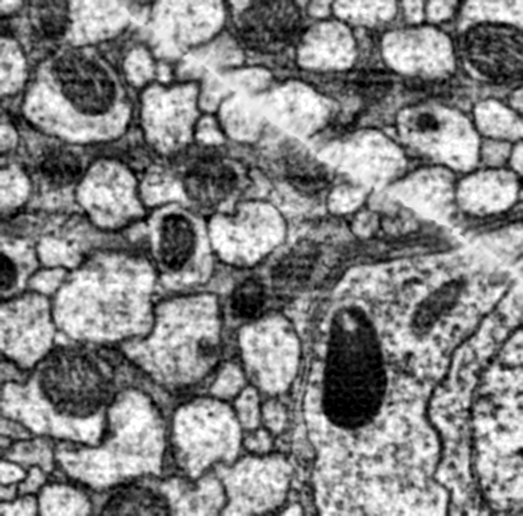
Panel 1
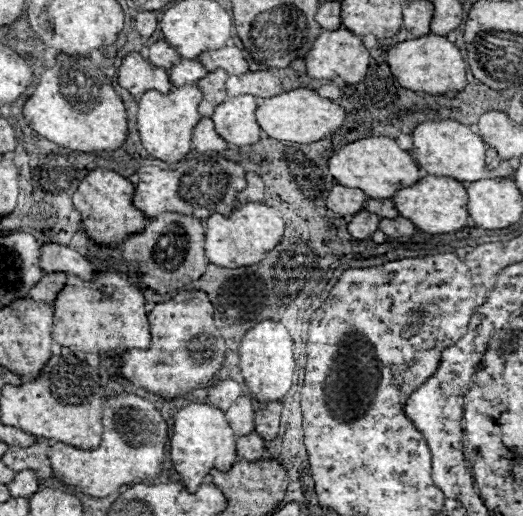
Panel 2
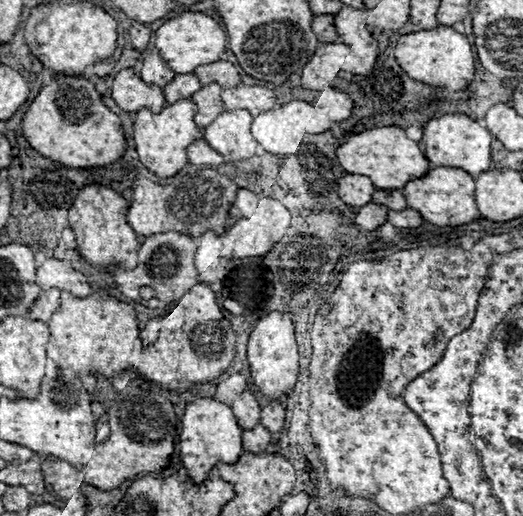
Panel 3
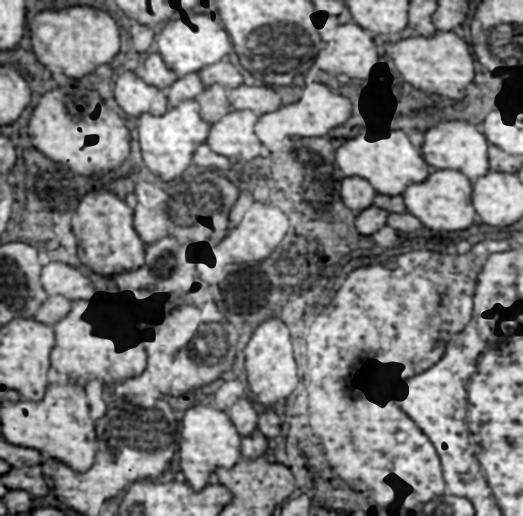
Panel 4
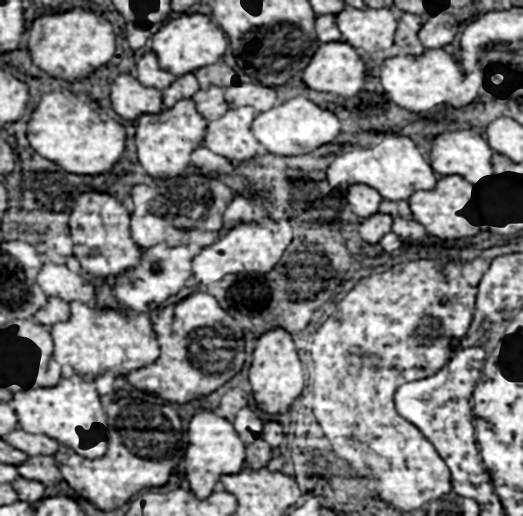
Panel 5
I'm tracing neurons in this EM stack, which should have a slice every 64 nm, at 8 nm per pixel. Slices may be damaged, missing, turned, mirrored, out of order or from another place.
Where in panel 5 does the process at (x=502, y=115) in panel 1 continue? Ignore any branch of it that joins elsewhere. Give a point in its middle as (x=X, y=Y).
(x=521, y=144)

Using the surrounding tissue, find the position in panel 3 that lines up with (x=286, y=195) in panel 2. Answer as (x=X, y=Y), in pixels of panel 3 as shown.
(x=293, y=184)

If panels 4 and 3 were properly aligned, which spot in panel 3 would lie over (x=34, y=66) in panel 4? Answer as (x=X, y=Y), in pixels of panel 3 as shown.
(x=31, y=67)

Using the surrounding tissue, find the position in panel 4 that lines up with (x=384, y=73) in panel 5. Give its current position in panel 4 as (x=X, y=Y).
(x=397, y=57)

